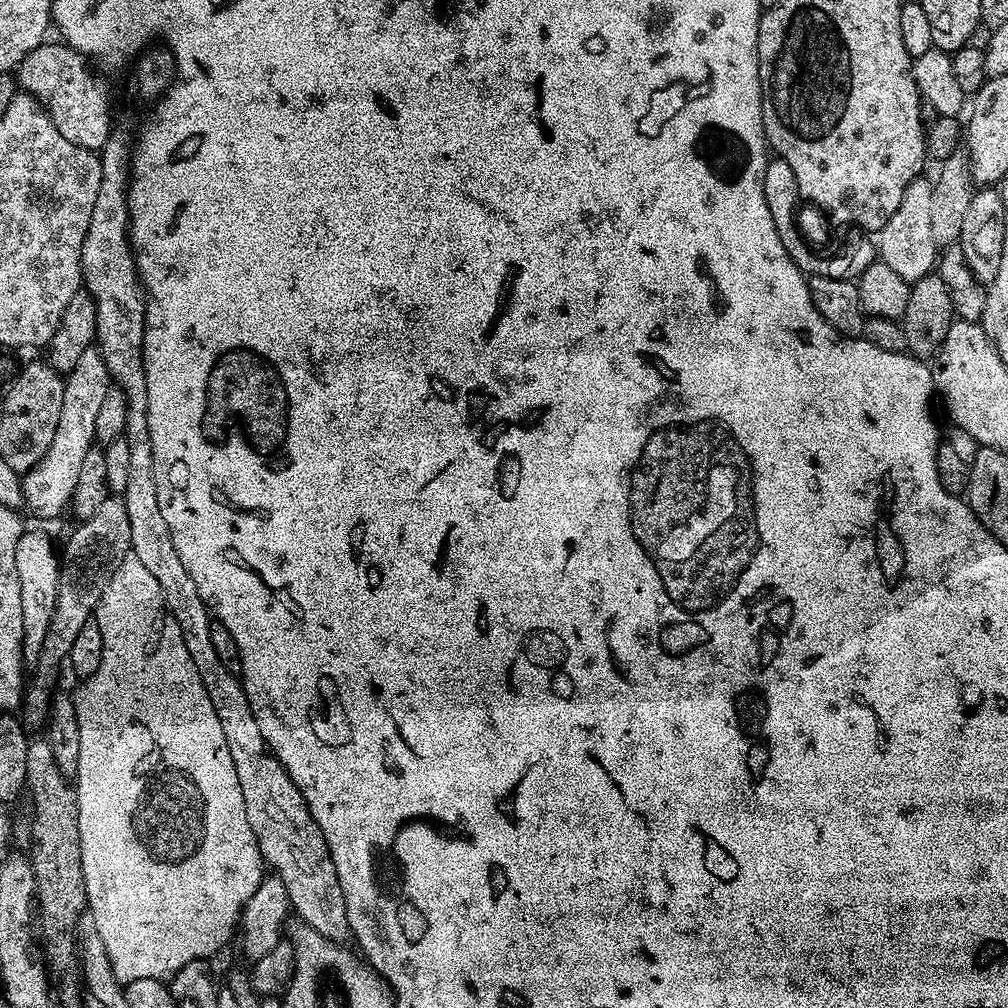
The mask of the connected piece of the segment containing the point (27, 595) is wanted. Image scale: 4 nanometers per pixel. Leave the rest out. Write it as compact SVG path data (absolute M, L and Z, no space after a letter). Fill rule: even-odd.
M25 531L20 537L14 566L18 570L18 582L22 594L22 638L24 639L25 665L35 665L38 654L42 650L42 642L46 642L46 630L50 630L50 618L54 618L56 599L58 598L58 582L60 581L60 556L58 548L44 532Z

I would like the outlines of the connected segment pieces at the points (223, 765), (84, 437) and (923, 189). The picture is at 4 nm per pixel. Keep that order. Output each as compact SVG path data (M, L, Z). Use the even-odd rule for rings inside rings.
M129 554L120 563L118 570L114 570L114 578L106 582L102 597L104 608L100 608L100 624L104 624L104 632L108 632L108 652L104 652L104 668L100 668L100 676L96 676L96 679L82 684L84 696L75 697L78 770L74 777L74 787L78 802L82 874L88 895L87 911L94 914L98 935L102 937L102 946L106 946L106 954L110 954L110 966L114 966L114 978L118 978L120 984L138 982L138 978L167 981L191 960L212 958L219 944L226 943L231 936L233 939L234 929L246 902L266 878L266 865L260 857L256 839L250 830L250 822L246 822L242 786L238 786L238 774L234 774L234 761L230 759L226 737L222 735L222 722L218 722L218 714L214 714L214 706L210 703L210 694L206 694L206 686L202 686L198 666L190 662L190 650L186 650L186 642L182 642L182 630L178 630L178 622L174 622L164 605L157 580L152 577L150 570L146 570L146 566L142 566L142 562L138 562L136 556Z
M93 346L82 353L82 358L64 376L62 390L62 410L58 417L58 430L54 430L54 442L50 442L50 450L28 472L23 473L24 486L23 507L44 520L58 517L63 508L69 507L77 485L78 473L87 451L94 446L96 431L94 422L102 407L102 398L106 398L106 390L110 387L110 377L106 370L106 362L99 348Z
M914 179L906 186L906 194L902 194L898 210L890 214L886 226L882 226L874 236L879 263L890 266L890 270L898 273L898 278L909 282L929 275L938 264L938 247L930 230L929 205L933 181L924 179Z

